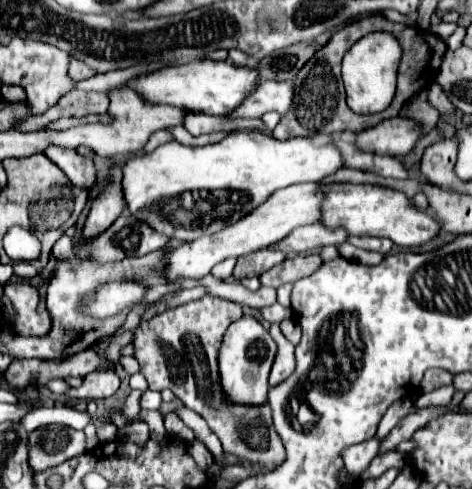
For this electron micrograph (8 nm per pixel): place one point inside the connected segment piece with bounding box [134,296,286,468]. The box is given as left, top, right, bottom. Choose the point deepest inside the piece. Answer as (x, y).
(178, 349)

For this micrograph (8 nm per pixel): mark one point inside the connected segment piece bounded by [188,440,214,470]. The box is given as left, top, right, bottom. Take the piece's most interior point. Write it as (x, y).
(203, 457)

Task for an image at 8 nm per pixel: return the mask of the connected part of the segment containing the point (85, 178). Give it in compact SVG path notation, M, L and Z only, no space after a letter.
M56 144L46 146L44 156L50 158L70 178L70 182L74 182L76 186L84 186L84 188L94 186L96 170L94 170L94 162L90 158L80 156L72 148L62 148Z

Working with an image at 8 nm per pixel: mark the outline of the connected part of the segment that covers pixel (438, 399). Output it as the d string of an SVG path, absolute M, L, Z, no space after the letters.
M442 386L434 392L428 392L432 396L432 404L442 404L442 406L448 406L452 396L454 396L454 388L452 386Z

